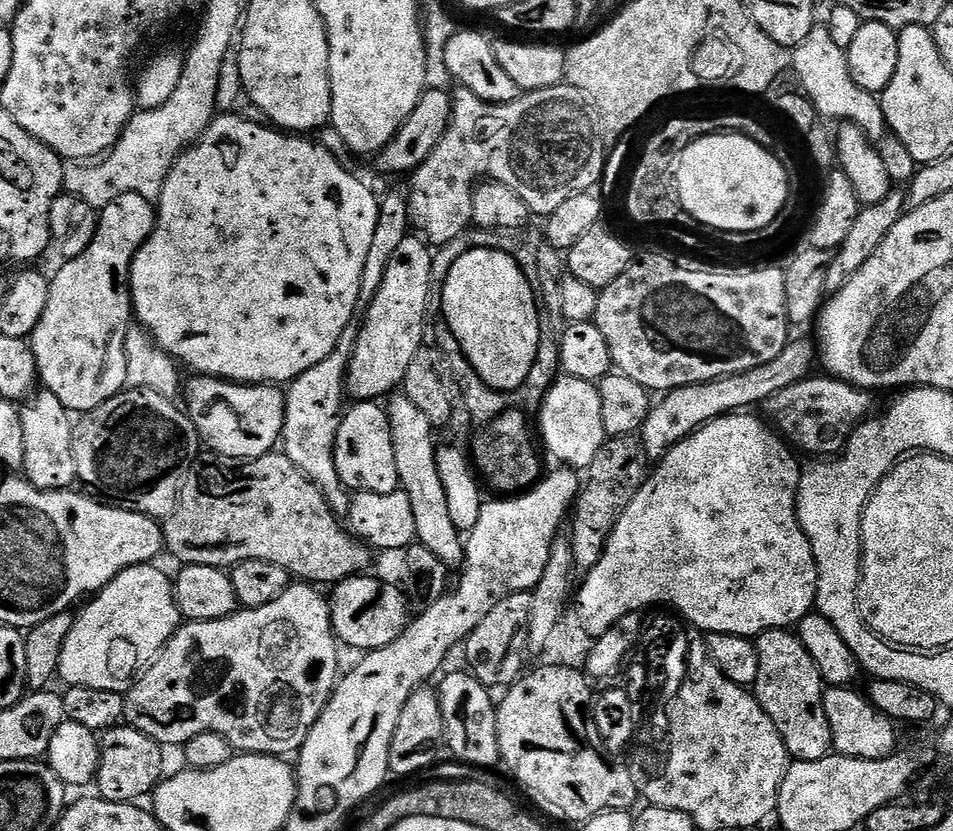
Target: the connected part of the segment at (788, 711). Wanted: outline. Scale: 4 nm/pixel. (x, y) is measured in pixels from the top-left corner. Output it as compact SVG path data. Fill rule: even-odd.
M775 628L755 637L754 643L758 654L758 674L754 685L754 695L758 706L762 706L770 722L774 722L789 757L792 760L817 760L829 755L833 751L833 746L830 722L826 722L824 709L826 685L824 679L818 674L818 666L814 666L814 658L810 658L806 646L802 646L799 635L792 630Z

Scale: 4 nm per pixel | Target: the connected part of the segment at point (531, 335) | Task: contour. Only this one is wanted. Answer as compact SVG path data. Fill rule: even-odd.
M471 248L464 252L448 270L444 280L444 290L438 300L444 307L444 320L448 323L451 339L460 343L460 350L470 366L486 382L486 386L496 388L505 394L524 386L535 355L538 353L540 338L537 293L524 277L515 257L506 252L490 248Z

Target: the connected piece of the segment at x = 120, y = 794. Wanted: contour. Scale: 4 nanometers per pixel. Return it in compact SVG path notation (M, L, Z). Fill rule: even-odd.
M131 726L108 729L99 737L100 761L94 779L99 799L131 804L140 802L155 789L162 779L165 749L154 738Z

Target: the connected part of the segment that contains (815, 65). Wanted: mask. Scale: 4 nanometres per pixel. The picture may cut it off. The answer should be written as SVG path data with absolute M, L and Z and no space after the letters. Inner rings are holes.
M814 26L803 42L791 49L791 54L791 71L821 117L829 116L835 122L856 124L869 138L885 135L886 125L884 116L880 113L879 99L873 93L862 90L862 86L850 78L848 53L834 43L827 27Z

